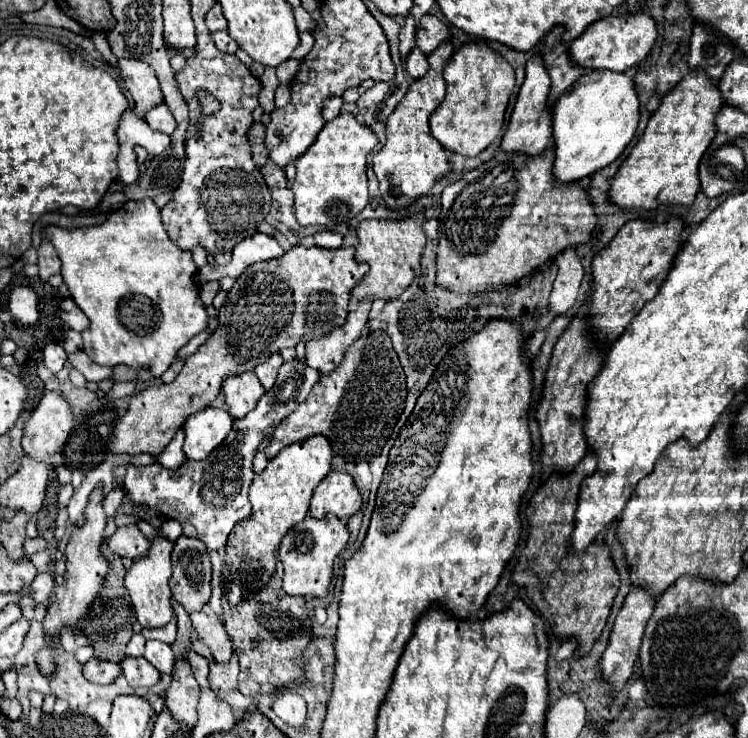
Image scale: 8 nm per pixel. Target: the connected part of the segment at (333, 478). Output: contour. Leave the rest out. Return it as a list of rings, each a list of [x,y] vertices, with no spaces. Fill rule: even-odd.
[[[331,472],[315,488],[311,498],[309,514],[323,518],[325,514],[335,514],[339,520],[347,520],[361,508],[361,494],[355,480],[347,472]]]

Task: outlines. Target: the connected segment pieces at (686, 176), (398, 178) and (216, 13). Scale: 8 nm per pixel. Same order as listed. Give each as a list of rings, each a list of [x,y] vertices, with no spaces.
[[[689,72],[675,92],[663,96],[659,108],[649,118],[643,136],[621,162],[607,192],[609,200],[615,206],[623,206],[623,210],[655,210],[661,204],[691,206],[699,192],[697,164],[715,136],[713,118],[721,106],[723,102],[717,86],[711,86],[709,78],[703,78],[703,74]]]
[[[447,40],[443,46],[435,48],[427,60],[429,60],[429,72],[423,78],[413,80],[409,86],[409,92],[403,96],[399,106],[393,110],[393,114],[385,122],[385,146],[373,156],[373,168],[381,184],[381,194],[387,200],[389,208],[403,208],[417,200],[419,196],[427,194],[433,184],[449,172],[449,158],[443,146],[431,136],[429,132],[429,116],[435,112],[435,108],[443,102],[445,96],[445,80],[443,80],[443,68],[449,62],[453,54],[453,42]]]
[[[215,4],[215,6],[207,12],[205,24],[207,24],[207,28],[209,28],[211,32],[227,28],[227,20],[225,20],[225,16],[223,16],[223,12],[221,12],[221,6],[219,6],[219,4]]]

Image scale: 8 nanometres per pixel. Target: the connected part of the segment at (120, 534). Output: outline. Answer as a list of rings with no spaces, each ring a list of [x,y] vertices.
[[[133,524],[133,526],[123,526],[117,528],[115,534],[107,540],[107,546],[117,552],[121,558],[123,556],[131,556],[133,560],[139,558],[141,554],[145,554],[145,550],[149,550],[149,540],[141,534],[141,530]]]

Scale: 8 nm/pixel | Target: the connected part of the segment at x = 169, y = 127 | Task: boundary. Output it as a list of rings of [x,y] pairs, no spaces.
[[[159,104],[155,108],[151,108],[147,114],[145,114],[145,120],[151,128],[159,130],[159,132],[165,132],[165,134],[173,134],[173,130],[177,128],[175,124],[175,118],[173,114],[169,112],[169,108],[165,104]]]

